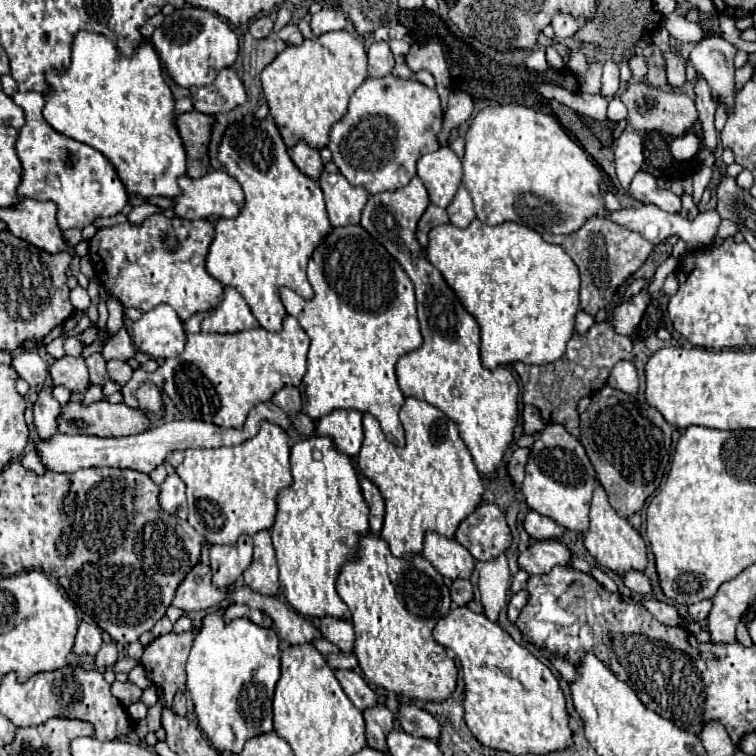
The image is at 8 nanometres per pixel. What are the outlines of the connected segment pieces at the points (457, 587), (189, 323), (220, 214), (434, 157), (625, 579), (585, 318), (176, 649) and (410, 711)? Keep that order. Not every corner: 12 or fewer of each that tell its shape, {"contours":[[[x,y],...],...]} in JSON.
{"contours":[[[453,580],[451,600],[465,606],[473,600],[469,580]],[[213,308],[204,313],[193,314],[183,322],[185,332],[200,332],[203,318],[213,313]],[[223,170],[179,178],[175,216],[235,218],[241,186]],[[449,146],[417,160],[431,202],[447,208],[461,184]],[[629,570],[621,582],[637,594],[651,594],[651,584],[643,572]],[[585,310],[577,312],[575,328],[585,334],[595,324],[595,318]],[[195,630],[155,638],[143,654],[149,678],[171,706],[185,692]],[[399,704],[411,736],[439,738],[439,722],[415,704]]]}

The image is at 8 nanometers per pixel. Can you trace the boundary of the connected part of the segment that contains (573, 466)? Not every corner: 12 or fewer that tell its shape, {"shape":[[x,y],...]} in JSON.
{"shape":[[547,426],[521,492],[567,530],[589,528],[595,470],[583,446]]}

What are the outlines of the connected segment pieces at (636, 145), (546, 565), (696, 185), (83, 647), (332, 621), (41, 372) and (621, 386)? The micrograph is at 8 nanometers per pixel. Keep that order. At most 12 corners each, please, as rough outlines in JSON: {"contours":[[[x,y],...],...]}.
{"contours":[[[625,130],[615,148],[621,186],[629,182],[643,164],[643,138]],[[557,540],[533,542],[517,564],[547,574],[569,564],[571,550]],[[702,166],[693,175],[696,205],[712,179],[712,169]],[[81,622],[73,652],[95,656],[103,646],[101,628]],[[323,616],[323,638],[343,652],[353,650],[355,632],[351,622]],[[35,350],[13,356],[11,368],[31,388],[41,386],[47,364]],[[617,362],[607,384],[635,394],[639,378],[633,362]]]}

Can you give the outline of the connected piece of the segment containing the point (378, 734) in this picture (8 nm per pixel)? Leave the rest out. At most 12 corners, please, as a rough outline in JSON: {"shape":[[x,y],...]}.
{"shape":[[383,704],[363,710],[367,746],[385,750],[395,718]]}

